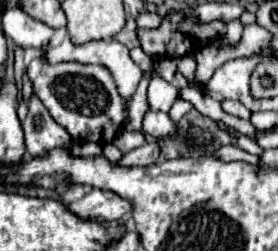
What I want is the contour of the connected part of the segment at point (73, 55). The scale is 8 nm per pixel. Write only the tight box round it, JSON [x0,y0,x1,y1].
[45,36,143,98]

